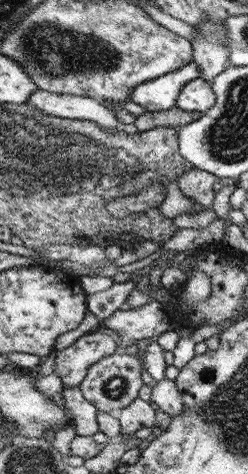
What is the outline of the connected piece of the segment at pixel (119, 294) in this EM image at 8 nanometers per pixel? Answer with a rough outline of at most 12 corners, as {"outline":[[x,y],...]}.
{"outline":[[129,279],[87,294],[87,309],[101,323],[113,315],[137,282]]}

